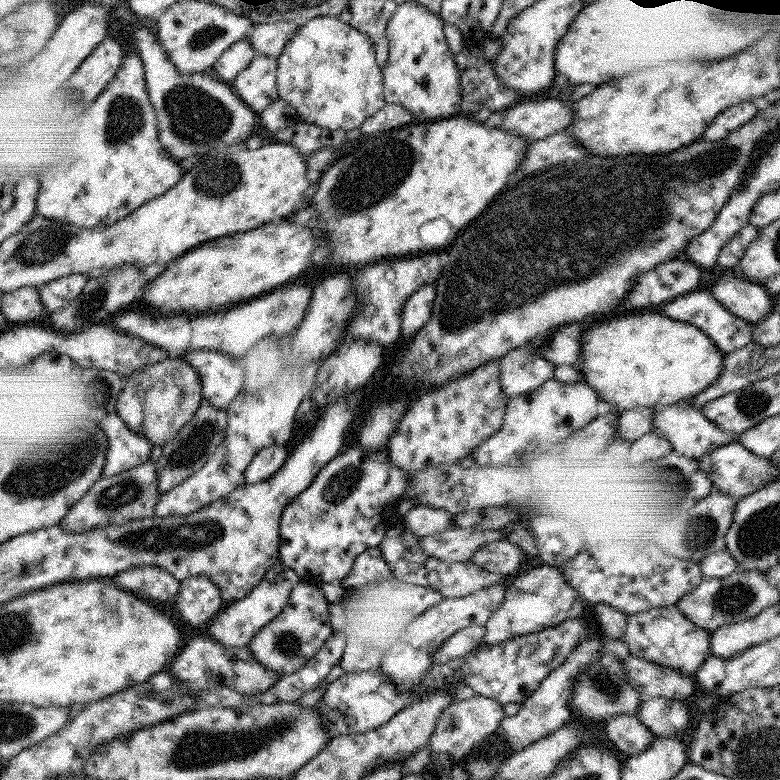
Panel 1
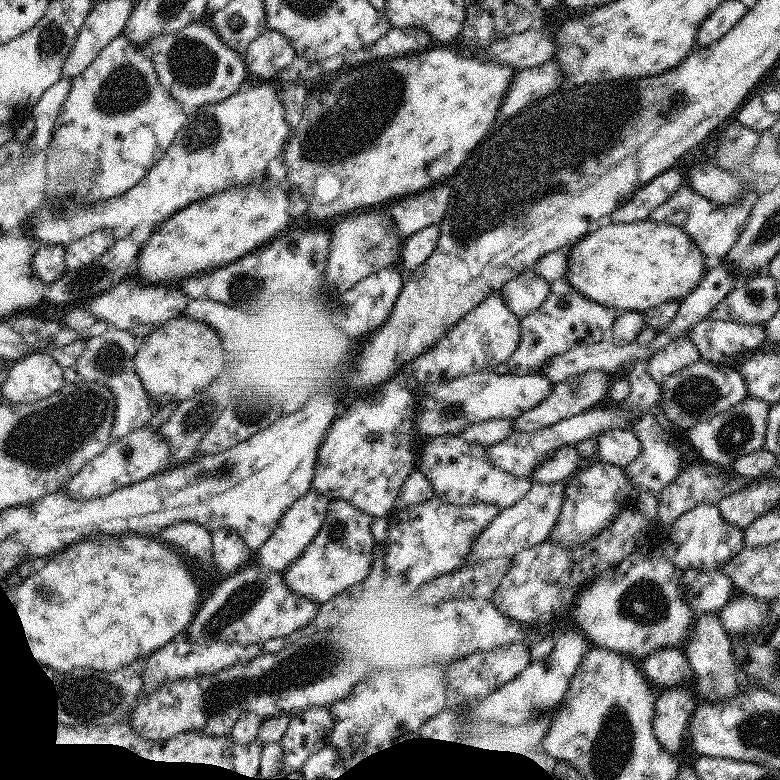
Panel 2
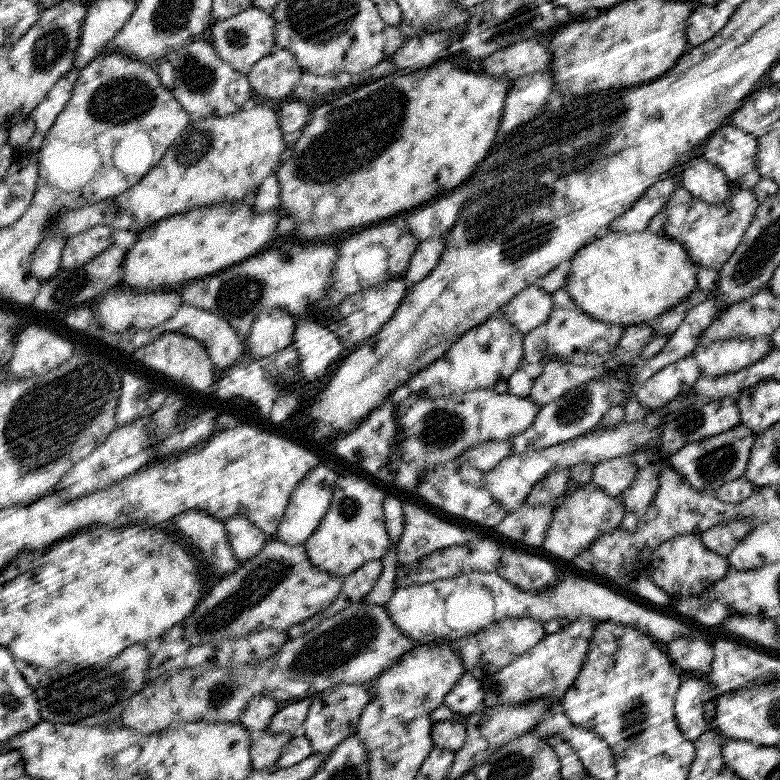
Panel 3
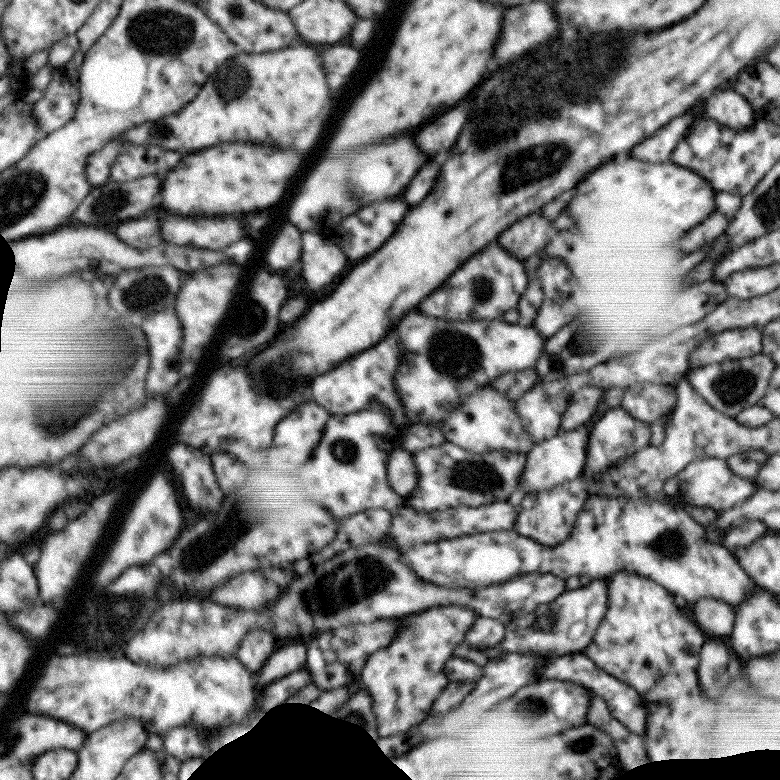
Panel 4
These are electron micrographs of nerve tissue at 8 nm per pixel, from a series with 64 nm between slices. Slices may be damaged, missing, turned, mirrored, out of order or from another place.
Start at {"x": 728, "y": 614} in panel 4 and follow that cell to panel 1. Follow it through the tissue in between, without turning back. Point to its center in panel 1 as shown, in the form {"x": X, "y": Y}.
{"x": 628, "y": 732}

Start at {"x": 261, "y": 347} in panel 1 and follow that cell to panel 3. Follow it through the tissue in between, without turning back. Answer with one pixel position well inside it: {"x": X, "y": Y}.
{"x": 273, "y": 331}

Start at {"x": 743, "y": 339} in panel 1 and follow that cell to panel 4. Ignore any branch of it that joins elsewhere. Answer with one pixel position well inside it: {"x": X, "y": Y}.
{"x": 735, "y": 161}

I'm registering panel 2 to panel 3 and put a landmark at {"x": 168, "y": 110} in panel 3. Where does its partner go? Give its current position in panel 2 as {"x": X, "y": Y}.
{"x": 168, "y": 102}

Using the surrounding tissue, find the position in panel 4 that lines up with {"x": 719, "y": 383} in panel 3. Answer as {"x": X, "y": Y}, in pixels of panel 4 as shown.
{"x": 740, "y": 308}

